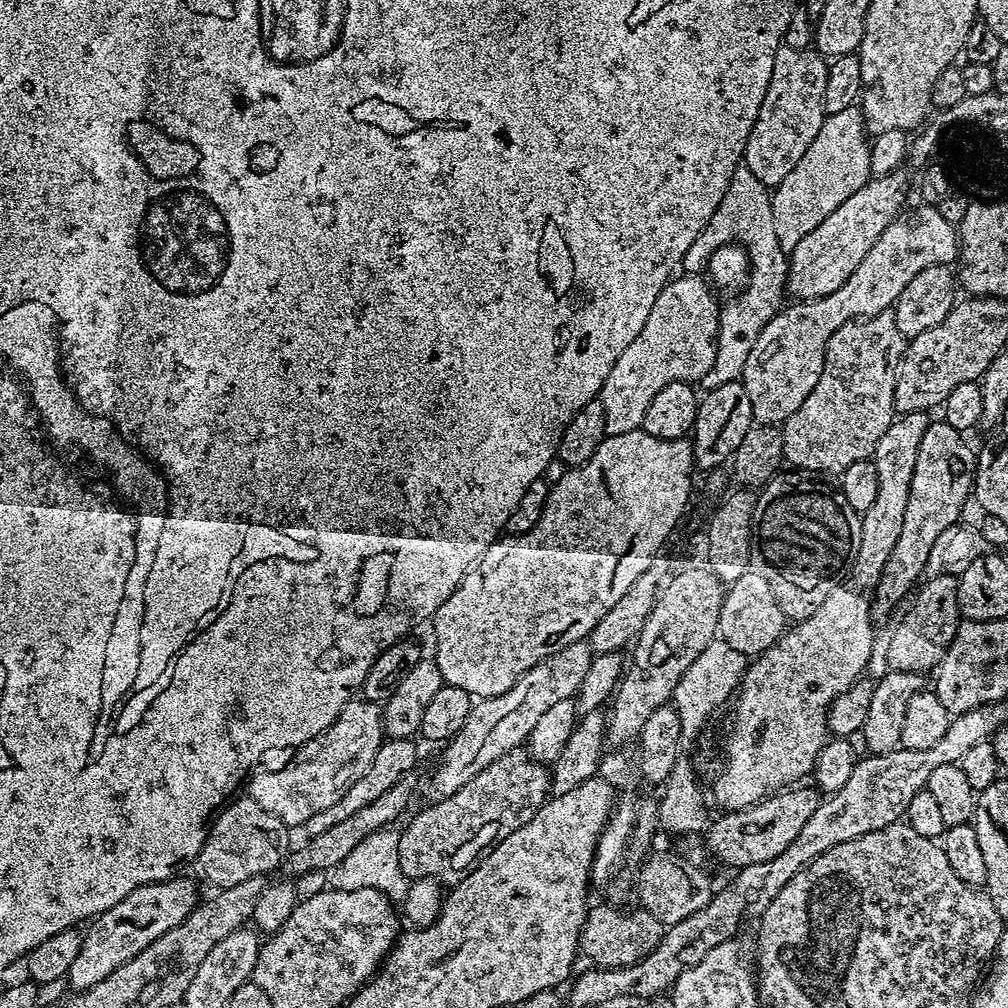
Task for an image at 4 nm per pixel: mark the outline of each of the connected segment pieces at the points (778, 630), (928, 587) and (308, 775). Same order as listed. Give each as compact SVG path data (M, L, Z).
M749 570L742 574L742 578L727 585L722 614L718 614L718 636L726 642L726 646L738 650L738 654L755 658L777 644L785 631L786 617L782 614L782 606L778 606L762 574Z
M950 575L927 577L917 589L912 606L893 630L886 648L887 667L895 672L927 673L939 667L961 622L959 579Z
M353 698L346 706L342 706L342 714L338 714L338 718L331 726L322 734L310 738L310 742L295 749L285 759L289 760L281 768L253 771L246 784L247 795L254 802L258 802L262 810L274 814L274 818L278 818L282 823L302 826L307 820L314 818L314 814L334 806L334 802L338 802L338 798L342 798L342 794L346 794L346 790L350 790L350 786L354 786L354 782L358 782L358 778L362 778L362 774L370 770L370 762L374 762L374 754L378 754L380 745L385 739L381 705L371 704L363 698Z

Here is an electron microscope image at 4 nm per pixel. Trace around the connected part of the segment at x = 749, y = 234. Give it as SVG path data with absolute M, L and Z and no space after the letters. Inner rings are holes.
M743 162L734 170L730 186L726 186L726 194L722 194L722 202L718 202L718 210L710 214L710 222L706 222L702 234L698 234L698 238L694 238L694 246L686 250L683 267L689 273L699 273L723 244L739 244L744 249L748 256L748 279L736 294L740 296L720 309L714 366L710 366L698 382L704 392L743 377L746 358L750 358L750 350L754 350L758 334L762 334L764 327L781 311L786 300L788 256L786 249L778 246L778 234L774 234L772 193L769 185L758 182Z

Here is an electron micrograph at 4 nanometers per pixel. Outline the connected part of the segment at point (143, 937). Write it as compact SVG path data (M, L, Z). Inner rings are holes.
M177 874L161 884L147 884L134 890L118 906L106 910L87 925L84 932L82 950L74 958L66 977L76 990L85 990L102 982L107 975L114 973L126 962L130 962L140 951L150 946L155 939L173 930L196 908L196 884L187 880L184 874Z

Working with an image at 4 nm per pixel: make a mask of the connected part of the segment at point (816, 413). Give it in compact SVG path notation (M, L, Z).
M891 310L880 312L877 316L851 320L830 334L830 342L826 342L824 351L822 374L818 382L814 382L814 390L806 394L806 402L802 402L802 406L798 406L798 410L794 410L794 414L790 414L790 418L782 425L784 459L793 469L808 474L839 474L853 462L871 460L878 446L878 438L886 434L894 419L894 386L898 366L904 357L905 343L906 338L902 330L898 330L898 322L894 322Z

